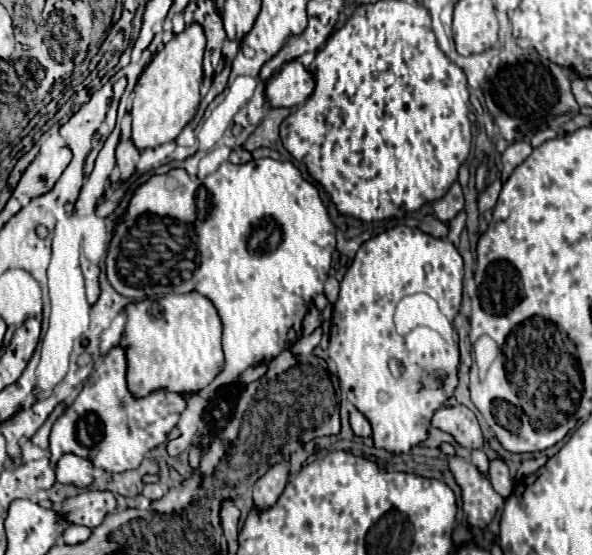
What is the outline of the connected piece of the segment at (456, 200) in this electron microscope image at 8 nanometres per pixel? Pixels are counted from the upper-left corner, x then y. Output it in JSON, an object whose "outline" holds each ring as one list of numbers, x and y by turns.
{"outline":[[455,182,441,200,433,202,435,216,437,216,441,222,449,222,451,218,455,218,455,214,457,214,461,208,463,208,463,192,461,192,459,182]]}

